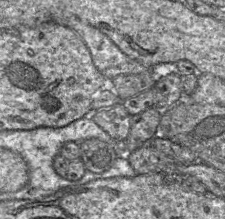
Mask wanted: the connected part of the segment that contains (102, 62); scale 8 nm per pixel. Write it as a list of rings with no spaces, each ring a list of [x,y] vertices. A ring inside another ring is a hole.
[[[70,18],[63,25],[73,29],[83,39],[94,65],[107,81],[119,75],[139,74],[151,69],[127,56],[106,34],[78,18]]]

